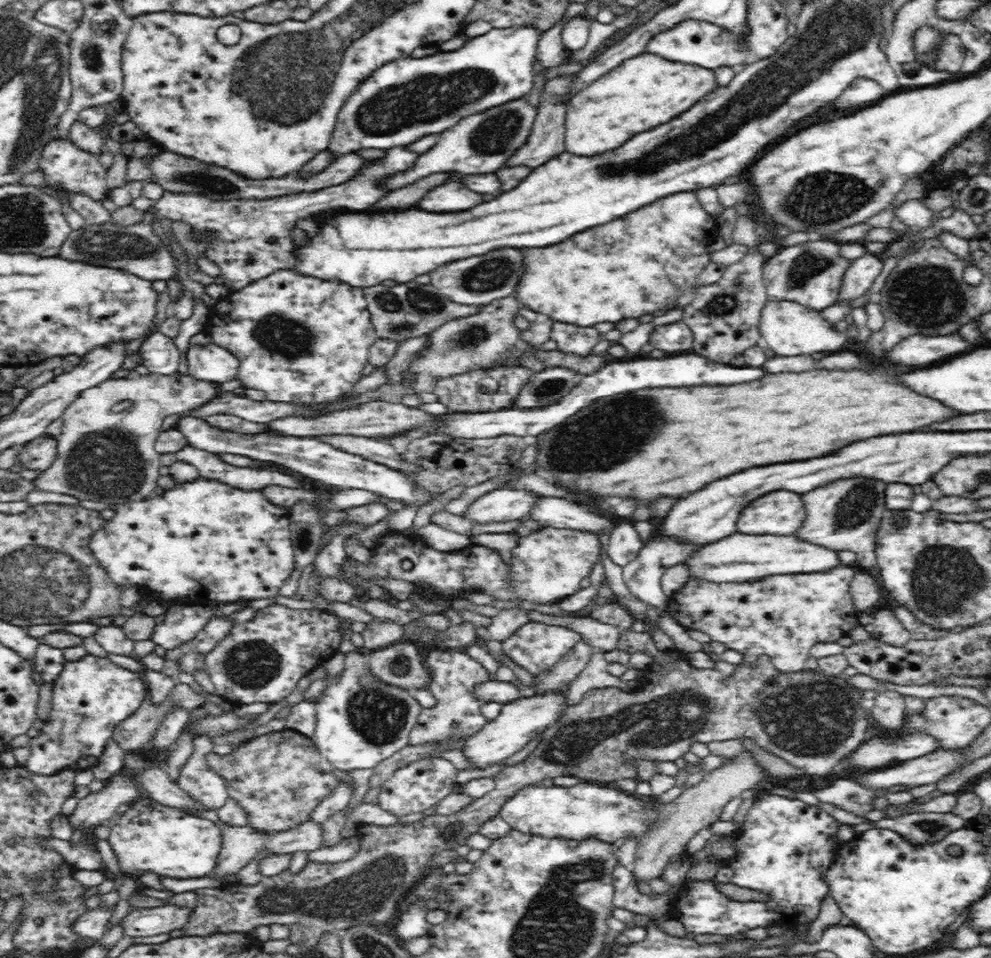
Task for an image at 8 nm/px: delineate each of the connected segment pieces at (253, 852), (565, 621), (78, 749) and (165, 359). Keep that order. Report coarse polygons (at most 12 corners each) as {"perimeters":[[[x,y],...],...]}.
{"perimeters":[[[216,810],[194,812],[217,823],[222,852],[210,878],[240,872],[258,854],[321,847],[322,824],[262,831],[222,822]],[[528,610],[530,621],[571,628],[598,652],[620,644],[620,627],[591,616],[569,617]],[[88,654],[53,683],[24,767],[92,768],[146,700],[140,673]],[[158,332],[139,347],[150,373],[170,376],[180,366],[173,338]]]}

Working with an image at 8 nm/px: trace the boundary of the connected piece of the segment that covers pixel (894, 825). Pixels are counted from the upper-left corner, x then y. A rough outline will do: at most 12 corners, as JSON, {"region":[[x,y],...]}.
{"region":[[910,811],[853,826],[894,829],[912,843],[962,828],[953,813]]}

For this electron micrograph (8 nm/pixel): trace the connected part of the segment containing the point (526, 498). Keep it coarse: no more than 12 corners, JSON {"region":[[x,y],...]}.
{"region":[[501,488],[476,498],[478,524],[530,518],[542,494]]}

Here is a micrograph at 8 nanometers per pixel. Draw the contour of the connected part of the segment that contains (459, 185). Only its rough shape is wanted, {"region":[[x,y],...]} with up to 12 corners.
{"region":[[464,174],[448,180],[420,198],[418,208],[450,212],[480,204],[482,194]]}

